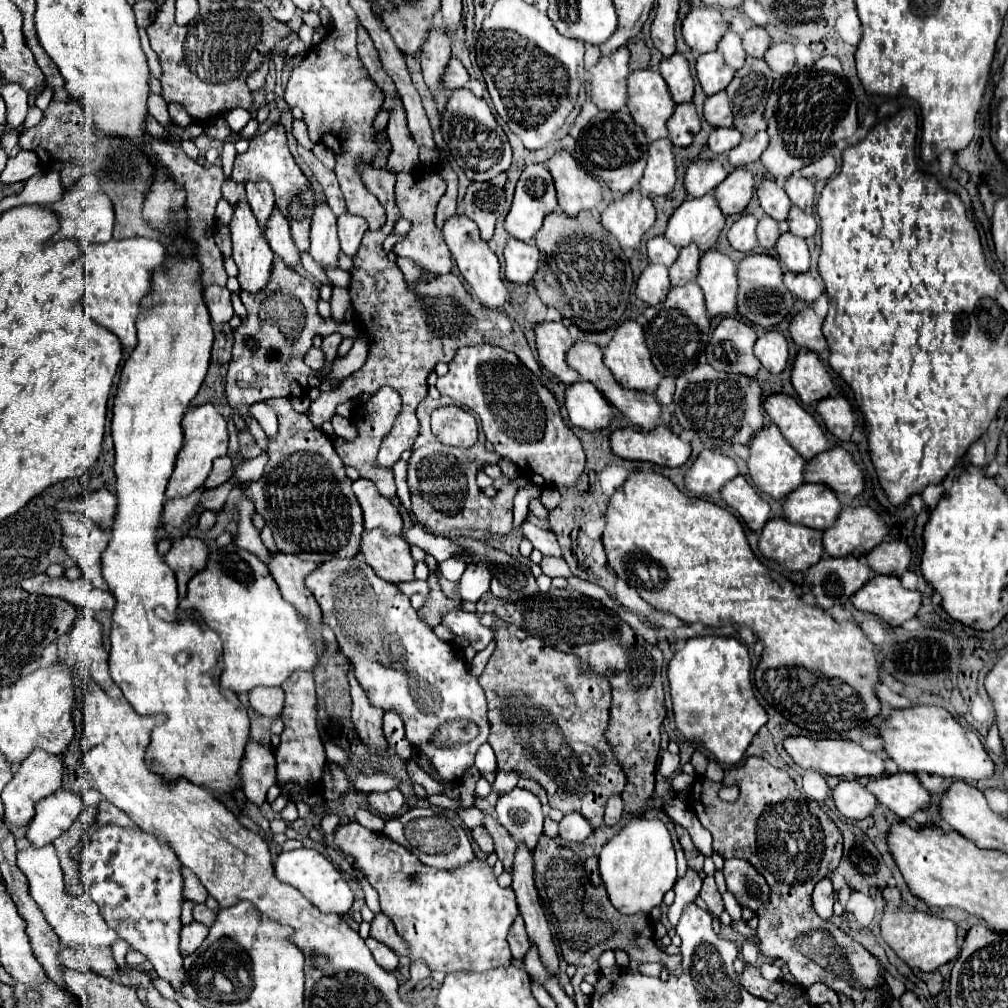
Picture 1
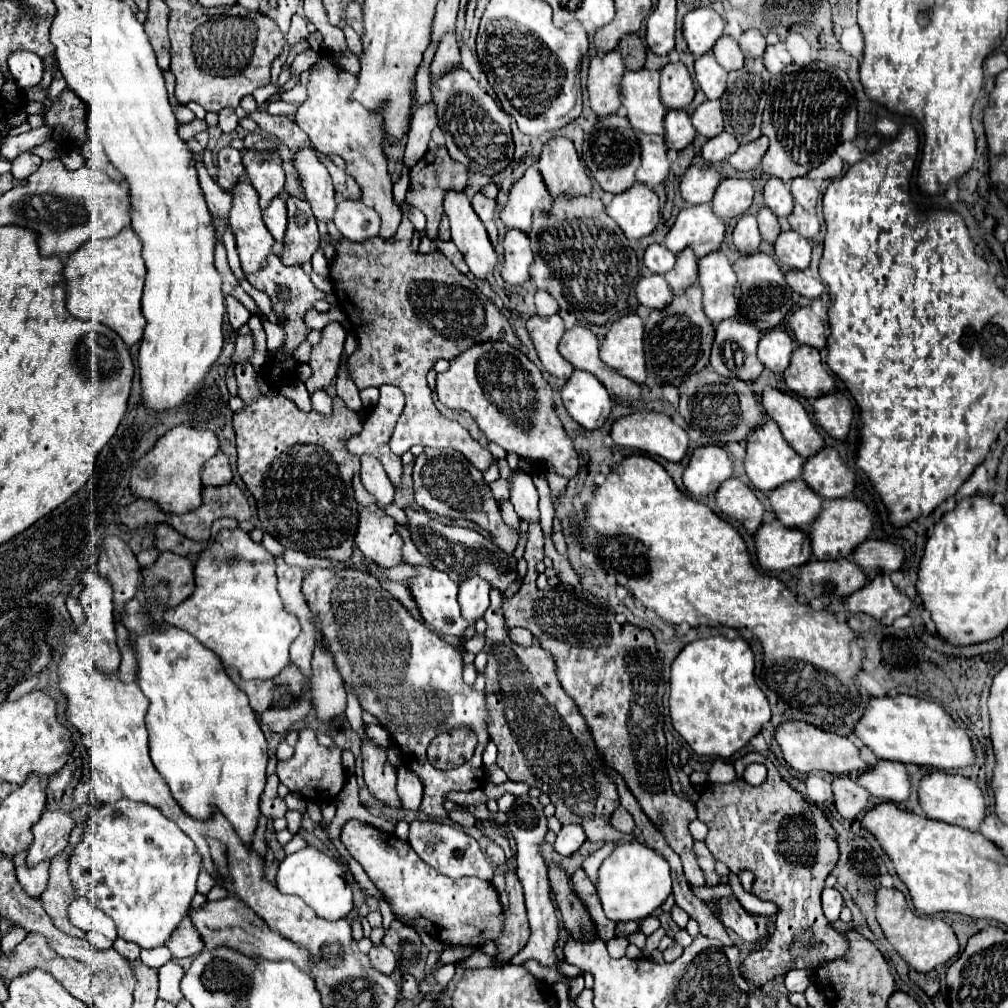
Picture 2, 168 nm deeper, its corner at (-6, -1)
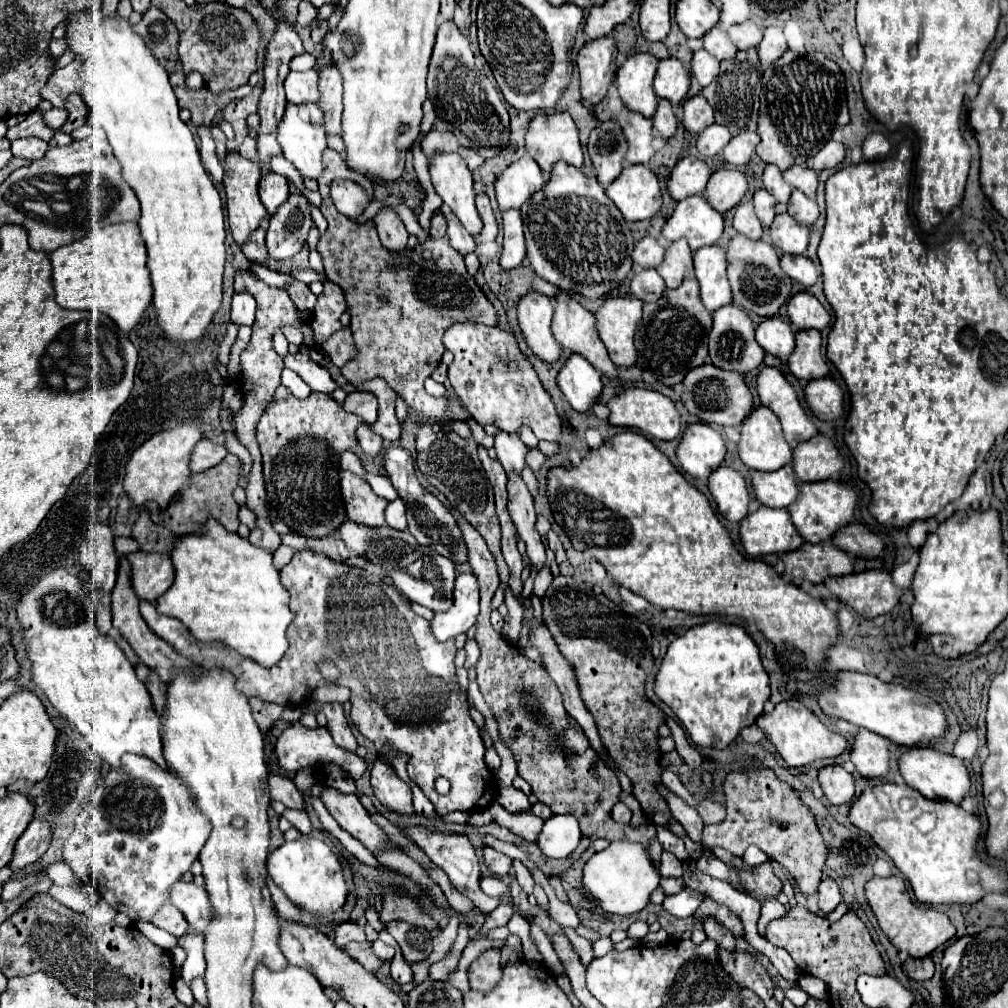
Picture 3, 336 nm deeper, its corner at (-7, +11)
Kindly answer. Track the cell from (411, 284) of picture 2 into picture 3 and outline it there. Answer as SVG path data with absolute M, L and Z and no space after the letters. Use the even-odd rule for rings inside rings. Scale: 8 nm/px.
M323 200L321 206L323 216L329 222L327 232L321 236L317 244L317 252L323 256L325 274L331 282L343 288L347 310L351 314L351 332L357 348L357 356L349 360L345 366L341 366L341 374L351 384L363 384L375 376L381 376L387 380L387 384L397 392L397 396L403 398L407 404L407 410L415 416L421 416L429 422L441 424L441 430L449 434L453 430L453 418L451 418L451 406L447 398L433 398L425 392L423 382L431 376L431 372L441 362L441 338L445 330L457 322L475 322L485 326L497 326L499 318L493 308L493 304L487 300L483 290L477 286L475 278L469 276L463 256L449 244L447 236L441 238L427 238L419 240L413 250L405 248L401 252L387 250L381 246L381 240L375 232L373 220L367 220L363 224L357 224L349 220L347 216L339 214L331 200Z

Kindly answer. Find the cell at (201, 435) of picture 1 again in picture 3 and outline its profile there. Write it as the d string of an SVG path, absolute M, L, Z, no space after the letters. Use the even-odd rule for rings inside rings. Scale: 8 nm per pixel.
M175 426L169 430L161 430L151 436L145 444L141 444L125 468L125 492L133 500L135 506L141 506L147 500L155 500L161 508L167 508L171 498L185 486L191 484L191 452L195 444L205 438L205 434L197 426Z

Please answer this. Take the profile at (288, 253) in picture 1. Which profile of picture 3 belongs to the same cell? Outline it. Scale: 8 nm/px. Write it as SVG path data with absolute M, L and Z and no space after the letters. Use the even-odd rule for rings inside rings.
M275 172L263 174L263 178L259 182L259 198L261 198L263 206L267 208L267 212L273 216L277 212L277 208L289 198L287 178L281 174L275 174Z

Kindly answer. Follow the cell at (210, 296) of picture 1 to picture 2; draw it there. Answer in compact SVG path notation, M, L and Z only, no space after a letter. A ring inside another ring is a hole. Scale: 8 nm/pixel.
M226 296L226 310L228 310L228 320L234 330L238 330L240 326L244 326L250 320L250 312L236 298Z

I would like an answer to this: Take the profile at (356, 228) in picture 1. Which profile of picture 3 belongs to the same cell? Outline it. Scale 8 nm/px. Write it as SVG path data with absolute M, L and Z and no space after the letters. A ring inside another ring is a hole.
M351 180L333 182L331 184L331 200L333 200L335 208L351 220L357 220L371 202L367 190Z

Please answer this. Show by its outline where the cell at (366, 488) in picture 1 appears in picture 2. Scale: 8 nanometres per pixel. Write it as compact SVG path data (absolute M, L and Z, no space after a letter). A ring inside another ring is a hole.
M366 454L360 458L360 462L362 462L360 476L362 476L364 488L372 496L376 496L378 504L382 504L382 506L392 504L394 502L394 486L388 480L388 474L384 472L384 466L376 458L370 458Z

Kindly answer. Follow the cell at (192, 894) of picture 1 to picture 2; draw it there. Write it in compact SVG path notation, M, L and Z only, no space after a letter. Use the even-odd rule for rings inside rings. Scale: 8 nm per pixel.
M202 868L202 870L200 870L200 876L198 876L198 892L200 892L200 894L208 894L214 884L216 884L216 878L210 876L210 872Z

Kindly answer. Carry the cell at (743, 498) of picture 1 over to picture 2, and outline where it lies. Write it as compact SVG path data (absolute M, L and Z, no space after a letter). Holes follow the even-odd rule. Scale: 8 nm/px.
M730 478L728 482L722 482L714 496L722 514L738 520L750 534L758 530L758 526L762 524L764 508L742 480Z

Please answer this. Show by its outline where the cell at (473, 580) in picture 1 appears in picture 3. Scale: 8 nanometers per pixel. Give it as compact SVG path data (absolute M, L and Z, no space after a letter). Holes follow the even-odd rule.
M457 574L453 606L445 614L435 612L431 620L433 634L439 642L467 632L479 616L479 582L473 574Z

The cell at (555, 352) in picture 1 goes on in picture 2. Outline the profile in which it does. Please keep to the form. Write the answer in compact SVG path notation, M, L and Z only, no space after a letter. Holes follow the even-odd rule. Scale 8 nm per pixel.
M558 314L550 318L542 316L530 316L526 322L526 330L530 334L530 340L538 352L538 358L542 366L558 378L570 378L574 372L574 366L566 362L558 352L558 342L562 334L566 332L566 326Z

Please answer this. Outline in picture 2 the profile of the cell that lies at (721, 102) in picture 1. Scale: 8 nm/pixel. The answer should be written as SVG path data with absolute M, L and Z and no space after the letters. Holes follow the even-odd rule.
M706 100L704 104L700 104L692 112L690 120L692 120L692 126L696 128L696 132L704 138L714 138L716 134L720 134L724 130L724 116L722 116L718 100Z

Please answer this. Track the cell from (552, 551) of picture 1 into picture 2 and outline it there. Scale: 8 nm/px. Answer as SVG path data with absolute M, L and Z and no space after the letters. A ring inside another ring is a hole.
M516 470L516 474L512 476L512 484L510 484L510 502L516 510L516 514L524 520L534 520L538 522L538 492L536 486L532 482L532 476L526 474L524 470Z

